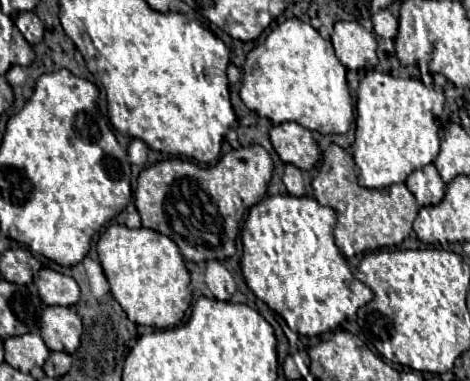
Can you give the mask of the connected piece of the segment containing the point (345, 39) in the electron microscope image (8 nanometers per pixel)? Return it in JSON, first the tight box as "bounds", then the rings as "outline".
{"bounds":[331,22,377,70],"outline":[[[337,22],[331,42],[339,62],[349,70],[369,70],[377,66],[377,42],[359,22]]]}

